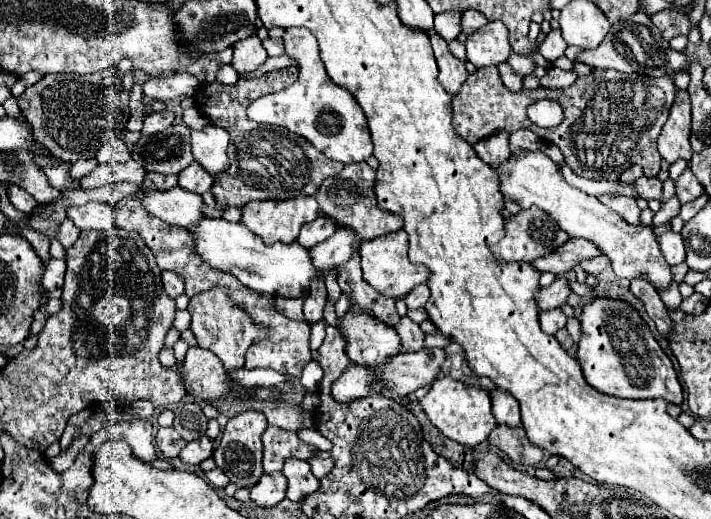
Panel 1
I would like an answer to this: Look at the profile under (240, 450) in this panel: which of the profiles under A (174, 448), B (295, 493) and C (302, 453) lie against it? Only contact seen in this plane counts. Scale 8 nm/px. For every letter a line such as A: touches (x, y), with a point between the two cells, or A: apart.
A: apart
B: apart
C: touches (262, 449)

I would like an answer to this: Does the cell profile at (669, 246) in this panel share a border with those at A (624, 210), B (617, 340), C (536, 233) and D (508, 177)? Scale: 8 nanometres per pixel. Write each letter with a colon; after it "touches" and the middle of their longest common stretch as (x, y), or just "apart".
A: apart
B: apart
C: apart
D: touches (662, 253)

